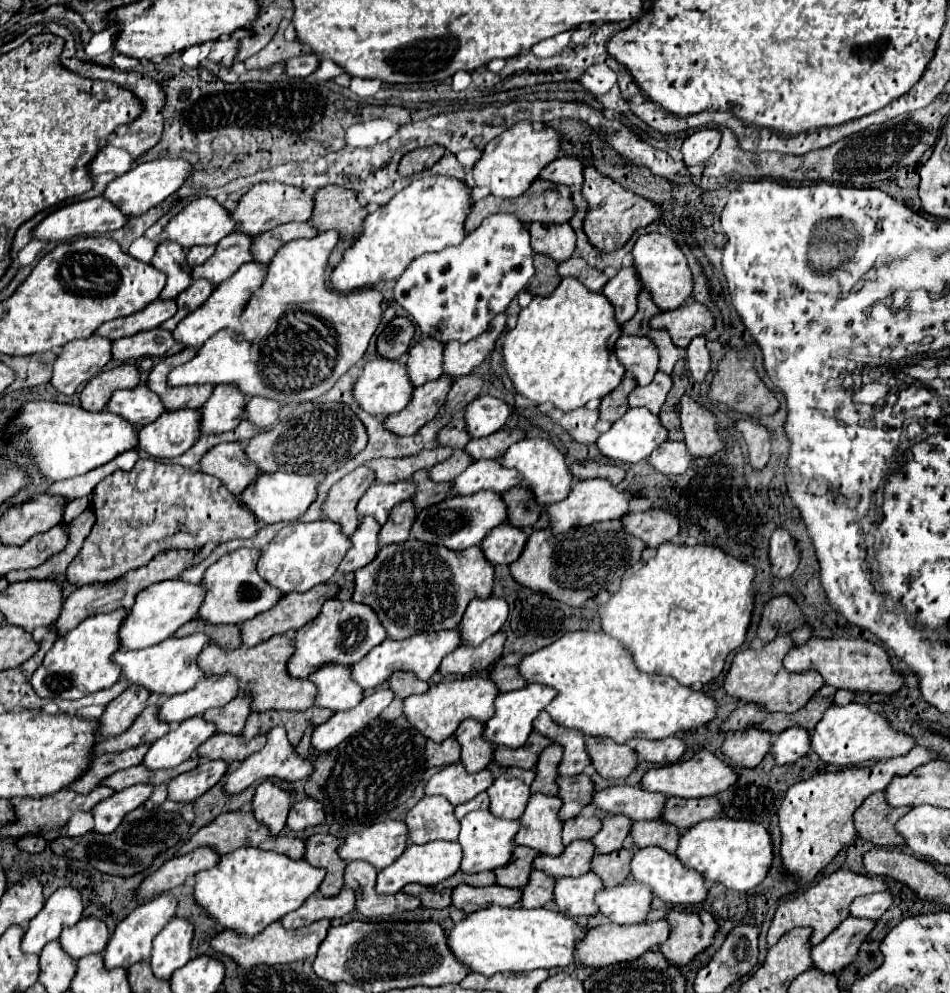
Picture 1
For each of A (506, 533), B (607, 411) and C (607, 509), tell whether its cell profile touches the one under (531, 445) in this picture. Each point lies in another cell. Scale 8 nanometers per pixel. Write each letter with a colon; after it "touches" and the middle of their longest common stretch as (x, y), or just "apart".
A: apart
B: apart
C: touches (563, 498)

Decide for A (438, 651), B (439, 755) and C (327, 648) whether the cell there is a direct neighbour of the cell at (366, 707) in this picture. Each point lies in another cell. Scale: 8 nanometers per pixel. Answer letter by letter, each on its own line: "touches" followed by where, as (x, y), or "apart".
A: touches (375, 689)
B: apart
C: apart

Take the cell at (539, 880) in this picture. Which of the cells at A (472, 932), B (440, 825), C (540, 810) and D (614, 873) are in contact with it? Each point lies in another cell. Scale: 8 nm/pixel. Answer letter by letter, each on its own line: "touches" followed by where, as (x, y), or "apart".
A: touches (529, 908)
B: apart
C: apart
D: apart

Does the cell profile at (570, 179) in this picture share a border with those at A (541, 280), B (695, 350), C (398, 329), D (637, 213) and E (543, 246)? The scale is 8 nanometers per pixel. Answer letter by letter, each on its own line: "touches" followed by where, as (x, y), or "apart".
A: apart
B: apart
C: apart
D: touches (582, 175)
E: apart

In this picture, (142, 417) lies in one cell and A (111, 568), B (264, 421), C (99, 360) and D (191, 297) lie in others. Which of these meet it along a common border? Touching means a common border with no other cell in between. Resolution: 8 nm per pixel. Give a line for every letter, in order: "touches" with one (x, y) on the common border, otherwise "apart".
A: apart
B: apart
C: apart
D: apart

